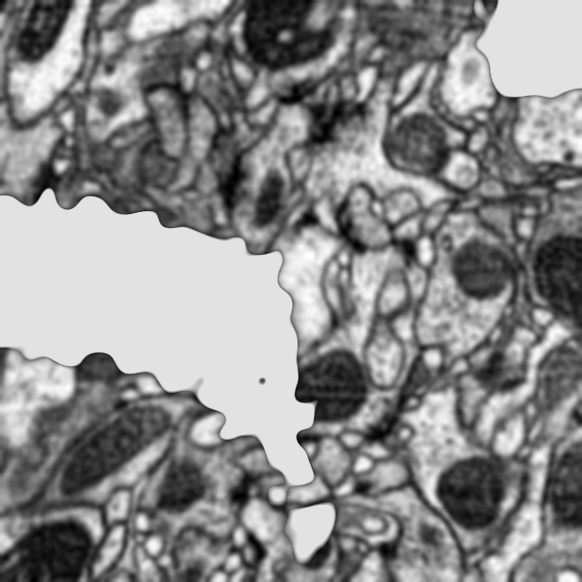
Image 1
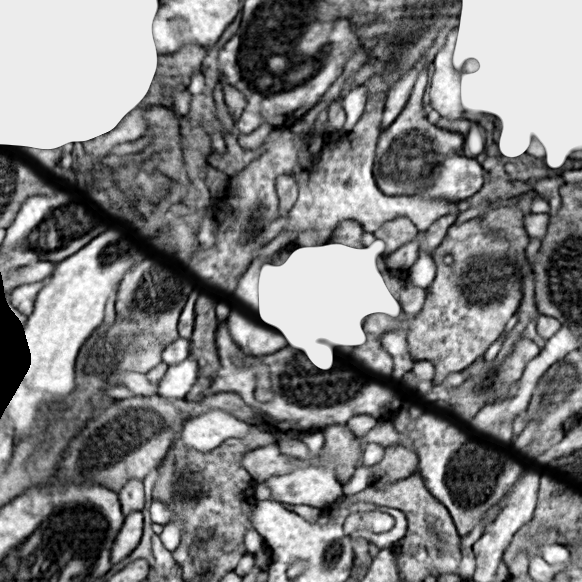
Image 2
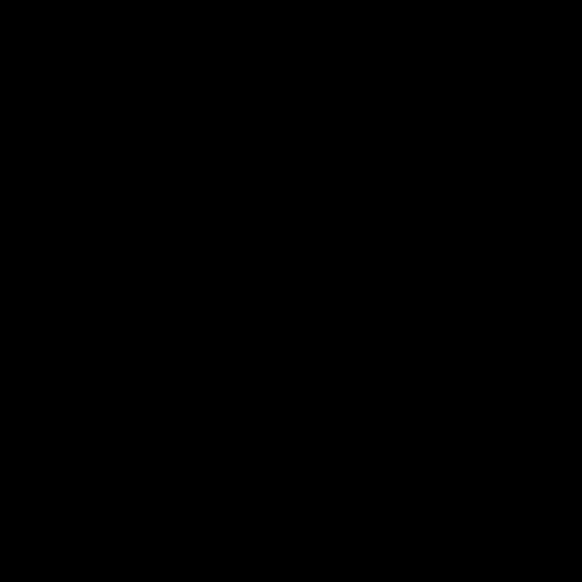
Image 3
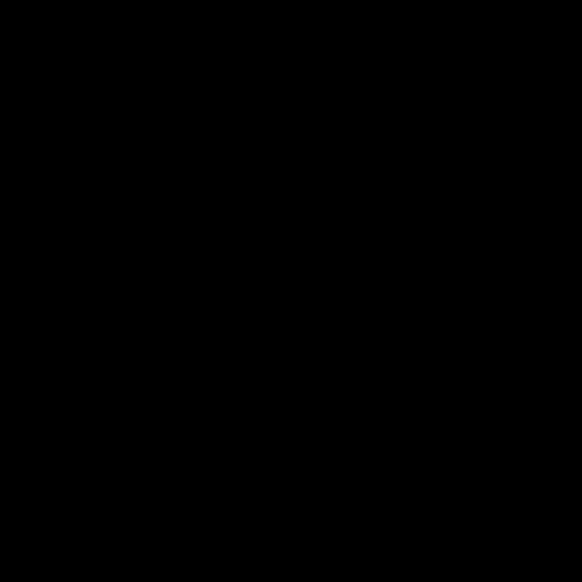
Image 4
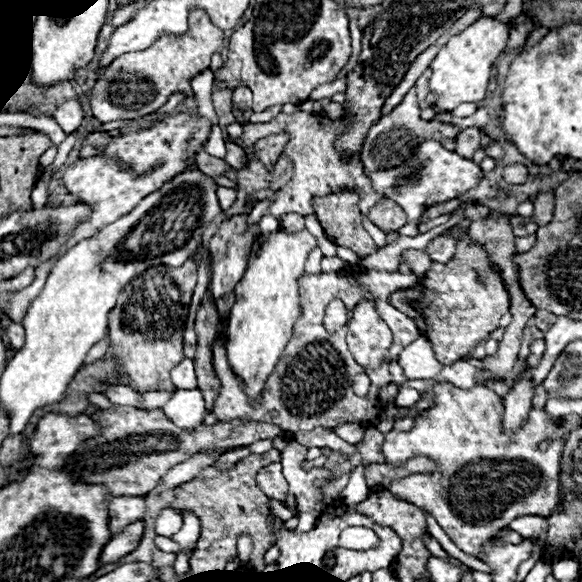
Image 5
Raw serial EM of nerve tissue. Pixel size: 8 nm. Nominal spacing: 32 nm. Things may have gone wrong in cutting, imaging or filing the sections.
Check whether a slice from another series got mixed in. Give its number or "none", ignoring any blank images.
none

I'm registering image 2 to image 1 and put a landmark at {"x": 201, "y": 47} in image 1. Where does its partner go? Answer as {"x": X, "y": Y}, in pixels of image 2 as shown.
{"x": 195, "y": 71}

